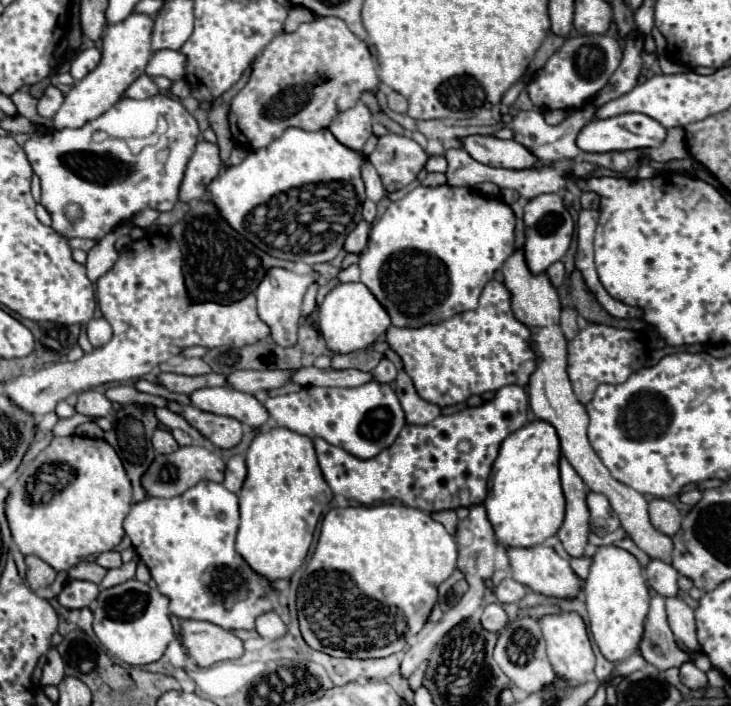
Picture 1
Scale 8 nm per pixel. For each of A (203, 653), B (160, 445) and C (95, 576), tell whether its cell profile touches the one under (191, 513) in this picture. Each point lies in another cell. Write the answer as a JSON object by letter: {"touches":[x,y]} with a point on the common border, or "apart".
{"A":{"touches":[209,622]},"B":"apart","C":"apart"}

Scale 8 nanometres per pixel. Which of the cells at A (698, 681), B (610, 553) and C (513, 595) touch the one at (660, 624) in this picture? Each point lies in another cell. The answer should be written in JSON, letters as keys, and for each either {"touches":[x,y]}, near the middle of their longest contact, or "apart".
{"A":{"touches":[684,662]},"B":{"touches":[644,625]},"C":"apart"}

